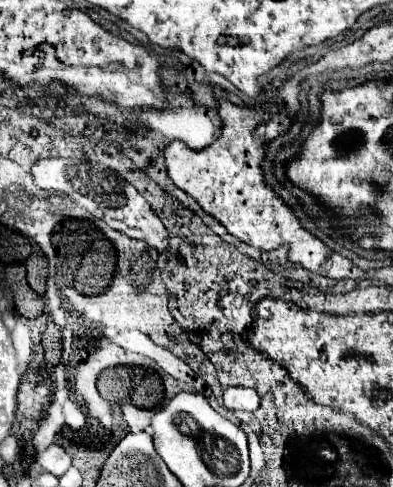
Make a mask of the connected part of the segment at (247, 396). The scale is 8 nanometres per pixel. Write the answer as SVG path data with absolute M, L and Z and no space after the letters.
M228 387L224 391L224 405L228 409L242 409L242 411L256 411L260 407L260 395L254 389L246 387Z

